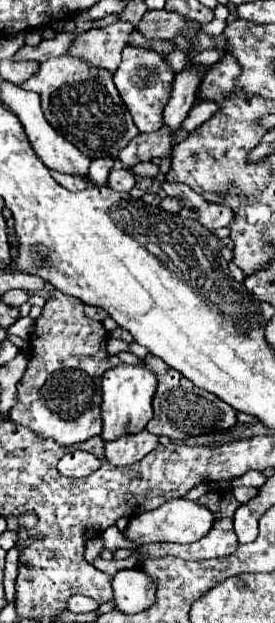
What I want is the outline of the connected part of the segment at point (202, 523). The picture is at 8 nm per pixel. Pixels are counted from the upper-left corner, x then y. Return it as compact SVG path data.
M174 498L174 500L168 500L166 504L162 504L160 508L156 510L150 510L150 512L142 512L134 518L130 518L126 530L124 530L124 536L128 540L132 540L138 548L146 546L146 544L152 544L152 542L174 542L174 544L190 544L190 542L196 542L200 540L202 536L208 534L210 526L212 526L212 512L204 506L198 506L190 500L184 500L184 498Z

